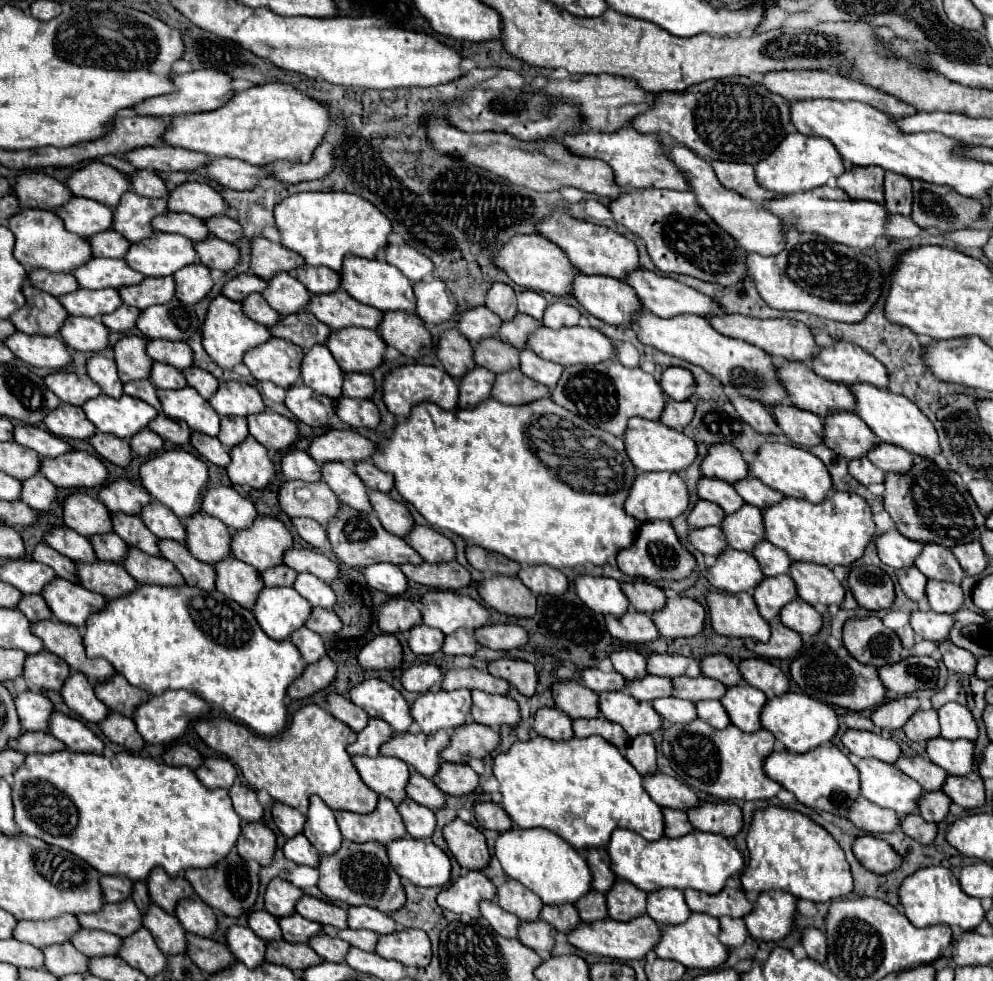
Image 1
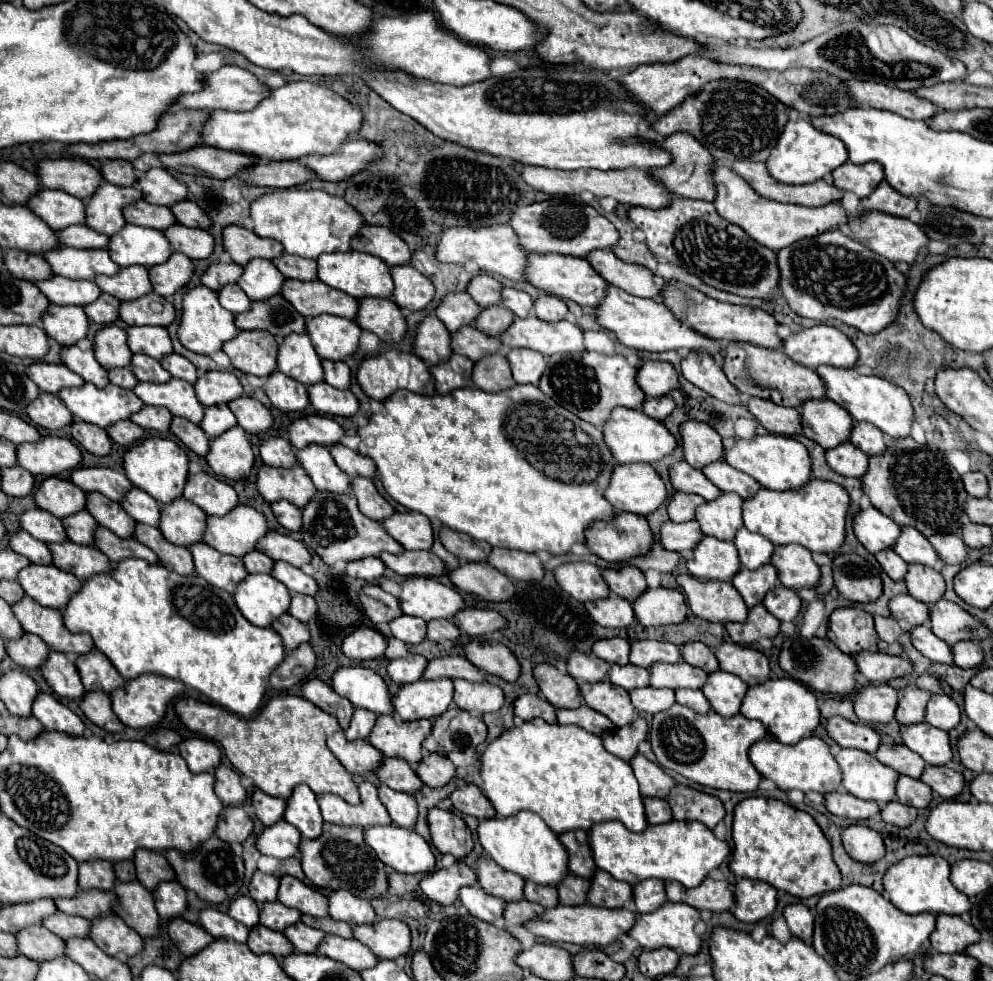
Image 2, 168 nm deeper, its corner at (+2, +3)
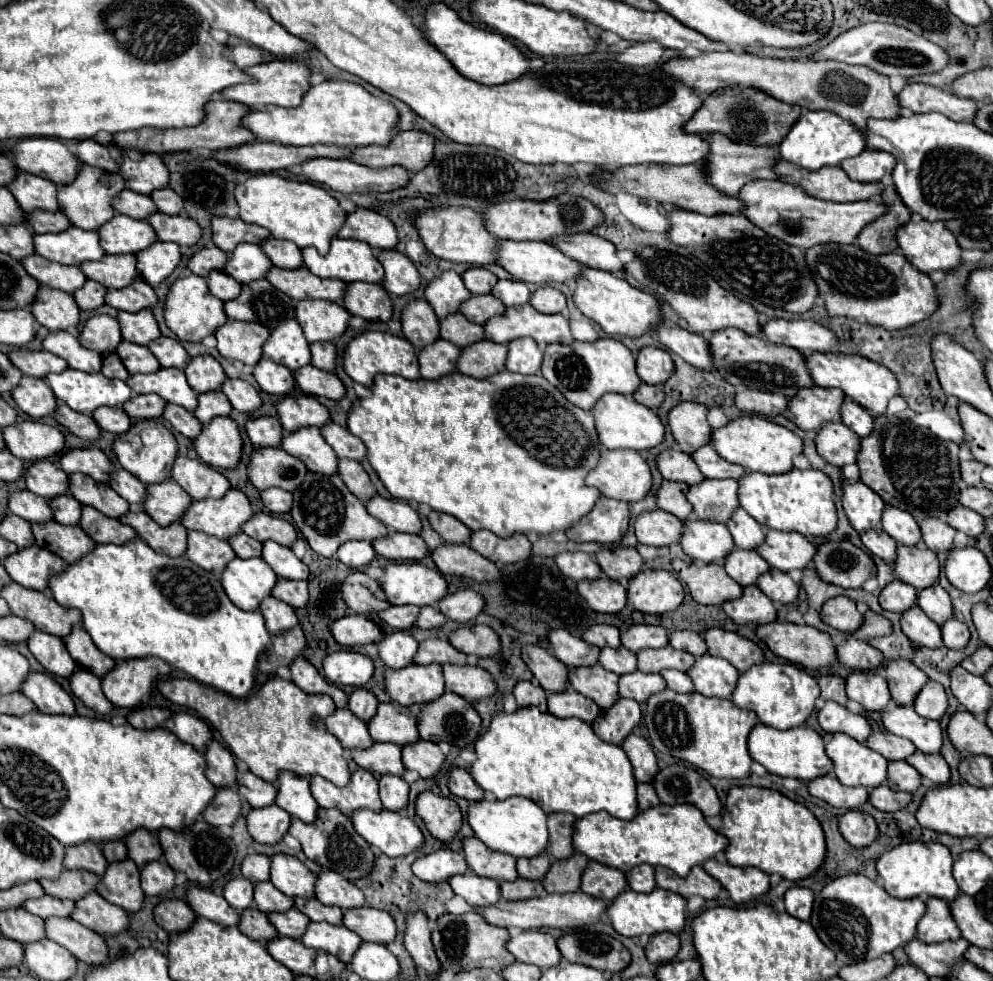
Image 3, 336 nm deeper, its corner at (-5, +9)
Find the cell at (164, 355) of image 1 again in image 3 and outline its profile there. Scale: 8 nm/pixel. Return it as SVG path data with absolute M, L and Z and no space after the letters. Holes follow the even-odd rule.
M141 309L139 313L125 313L121 311L117 321L121 323L121 335L125 341L137 345L149 345L161 337L159 325L151 309Z

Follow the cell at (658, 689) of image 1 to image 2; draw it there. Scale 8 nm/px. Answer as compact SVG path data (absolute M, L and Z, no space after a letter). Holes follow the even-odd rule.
M610 665L608 677L614 685L624 687L624 689L634 689L634 687L648 687L648 669L636 667L636 665Z

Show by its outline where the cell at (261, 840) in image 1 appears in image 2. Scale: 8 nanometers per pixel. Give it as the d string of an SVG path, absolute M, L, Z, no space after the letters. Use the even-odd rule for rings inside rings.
M226 805L220 813L216 825L216 837L224 839L226 843L242 843L252 833L252 819L244 813L240 805Z

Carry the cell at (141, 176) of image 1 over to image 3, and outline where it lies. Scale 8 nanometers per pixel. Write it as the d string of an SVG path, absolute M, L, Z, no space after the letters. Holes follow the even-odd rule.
M85 139L79 143L75 153L77 153L77 157L81 157L83 163L87 163L91 167L99 167L109 173L119 173L119 161L111 157L107 145L99 145L91 139Z

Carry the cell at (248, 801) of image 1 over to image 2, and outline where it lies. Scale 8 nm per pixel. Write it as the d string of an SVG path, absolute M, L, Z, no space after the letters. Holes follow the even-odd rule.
M218 765L214 777L216 777L214 791L224 805L242 805L246 801L246 789L242 787L238 773L234 773L226 765Z

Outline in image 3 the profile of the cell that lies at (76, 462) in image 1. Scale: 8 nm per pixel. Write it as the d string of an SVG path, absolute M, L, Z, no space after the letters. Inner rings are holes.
M21 421L21 425L5 427L3 437L7 449L25 463L55 457L65 449L63 433L57 427L39 421Z

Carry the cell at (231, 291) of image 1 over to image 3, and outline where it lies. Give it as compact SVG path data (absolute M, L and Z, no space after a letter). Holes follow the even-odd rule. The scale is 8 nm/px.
M211 247L211 249L201 249L197 251L191 261L189 261L189 269L195 273L195 275L201 275L201 277L209 277L209 273L213 269L217 271L223 271L225 269L225 261L229 261L227 253L217 249L217 247Z

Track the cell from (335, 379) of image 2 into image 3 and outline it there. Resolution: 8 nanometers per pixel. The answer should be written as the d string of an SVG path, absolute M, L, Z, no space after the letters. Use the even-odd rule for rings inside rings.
M313 343L311 345L311 355L313 355L313 365L321 371L335 373L335 363L337 363L337 349L333 343Z

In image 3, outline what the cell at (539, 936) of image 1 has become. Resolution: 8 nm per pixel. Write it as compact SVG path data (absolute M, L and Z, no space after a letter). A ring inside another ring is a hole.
M517 879L517 881L503 881L499 883L501 887L501 897L505 901L519 901L519 899L535 899L535 897L543 897L545 895L545 887L539 881L525 881L525 879Z

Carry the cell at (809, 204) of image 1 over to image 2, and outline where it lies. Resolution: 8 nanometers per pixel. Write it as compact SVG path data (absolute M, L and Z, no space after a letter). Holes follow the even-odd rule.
M872 211L870 215L864 217L856 217L850 215L848 227L856 233L856 239L860 239L866 247L870 247L872 251L876 251L878 255L890 259L890 261L904 261L908 265L912 265L916 261L916 255L920 249L928 247L928 237L922 231L922 227L910 219L902 219L902 217L890 217L886 213L878 213Z

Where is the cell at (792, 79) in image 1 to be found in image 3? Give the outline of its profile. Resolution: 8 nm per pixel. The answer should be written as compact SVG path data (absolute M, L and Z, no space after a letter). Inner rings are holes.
M907 83L897 93L897 101L907 111L913 111L913 113L937 111L953 121L971 121L977 111L975 101L955 97L945 89L923 85L923 83Z

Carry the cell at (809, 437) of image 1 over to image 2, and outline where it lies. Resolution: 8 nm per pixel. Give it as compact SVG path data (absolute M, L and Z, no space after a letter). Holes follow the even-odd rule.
M750 397L746 403L746 409L750 415L770 433L780 433L780 435L790 435L790 433L800 433L800 415L792 407L782 407L764 399L754 399Z

